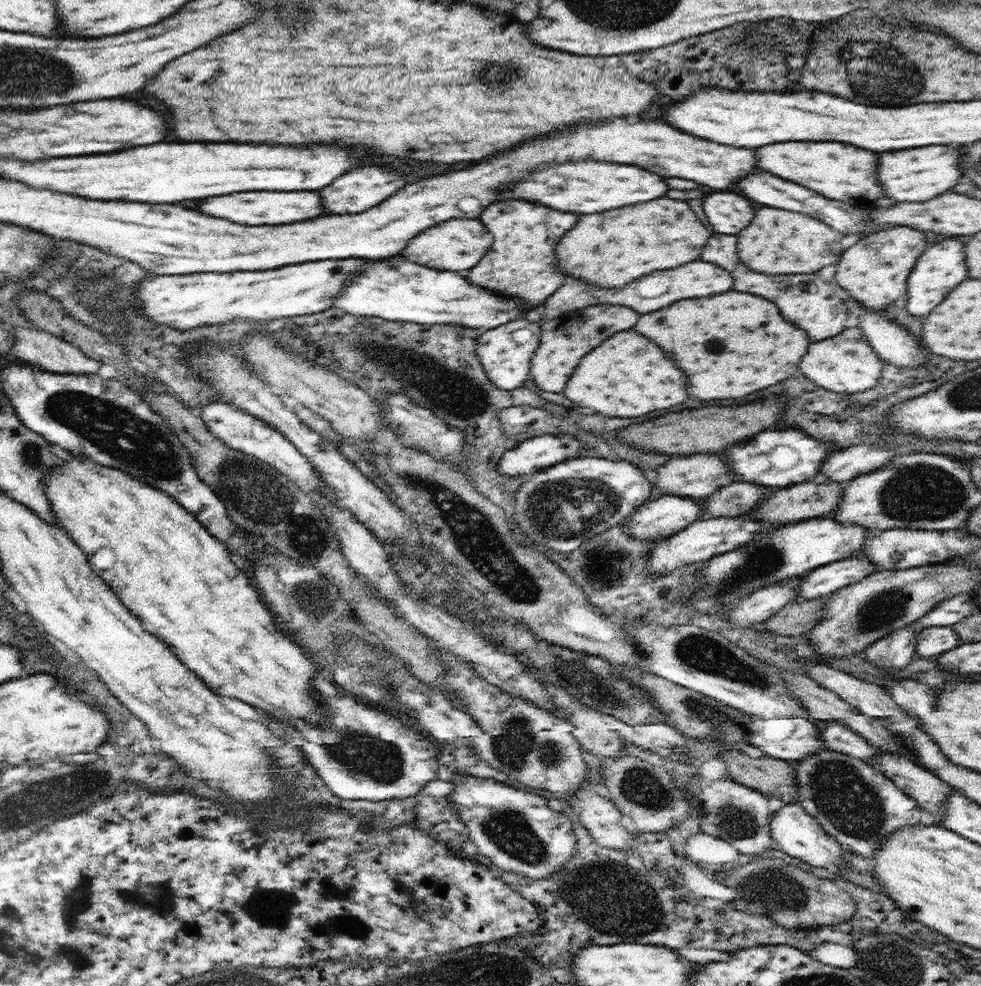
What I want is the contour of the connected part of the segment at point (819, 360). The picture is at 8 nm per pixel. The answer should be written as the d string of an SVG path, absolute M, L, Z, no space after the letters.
M844 329L836 336L812 342L808 346L808 354L800 362L800 368L808 380L812 380L816 386L826 388L828 392L832 390L840 394L856 394L876 386L882 374L883 361L862 330Z

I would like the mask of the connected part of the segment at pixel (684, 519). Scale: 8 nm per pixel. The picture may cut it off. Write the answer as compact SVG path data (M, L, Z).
M656 495L652 500L644 502L626 524L626 533L640 540L655 540L656 538L669 537L671 534L682 532L686 526L705 518L704 502L708 498L698 501L688 496Z

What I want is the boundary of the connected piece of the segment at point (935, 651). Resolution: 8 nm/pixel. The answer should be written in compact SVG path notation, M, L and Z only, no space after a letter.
M923 627L917 633L915 653L924 658L937 657L960 644L954 628Z

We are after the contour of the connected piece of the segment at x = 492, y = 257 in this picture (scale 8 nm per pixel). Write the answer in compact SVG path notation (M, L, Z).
M494 202L484 208L480 214L484 226L488 224L488 232L494 236L492 248L484 254L484 258L476 264L476 268L468 271L470 284L488 288L508 298L520 298L530 306L544 305L544 300L552 296L562 284L564 274L560 274L554 266L554 246L578 221L578 214L556 212L546 206L536 206L532 202Z

